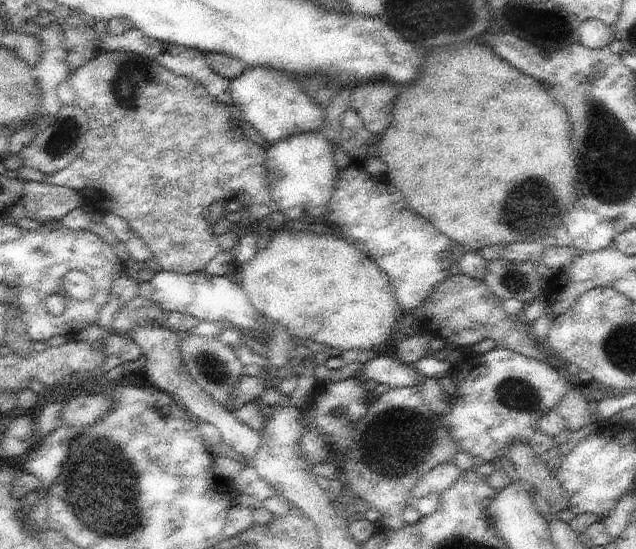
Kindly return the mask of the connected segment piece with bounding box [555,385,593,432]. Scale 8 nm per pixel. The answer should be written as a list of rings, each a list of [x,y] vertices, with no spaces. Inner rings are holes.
[[[577,385],[572,390],[568,390],[568,394],[560,399],[555,410],[566,420],[566,426],[572,432],[588,426],[593,421],[588,401]]]

